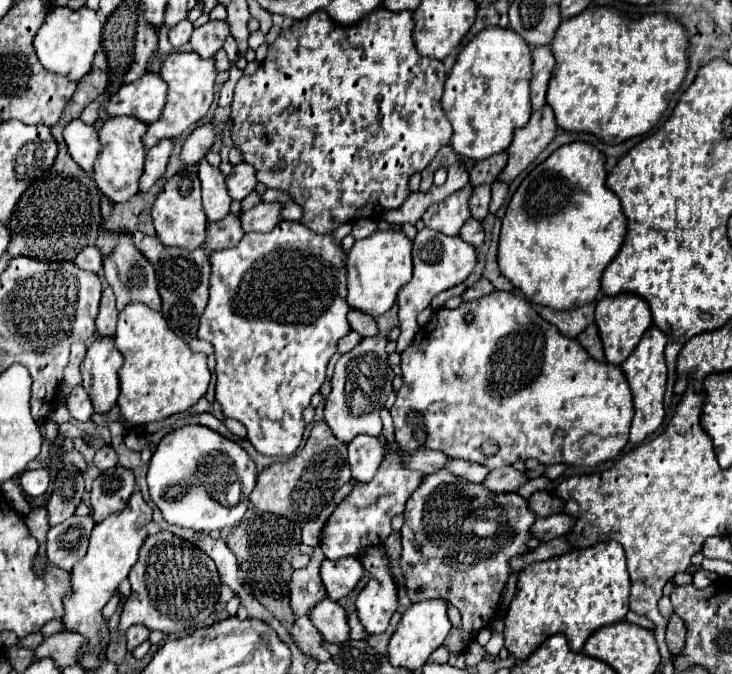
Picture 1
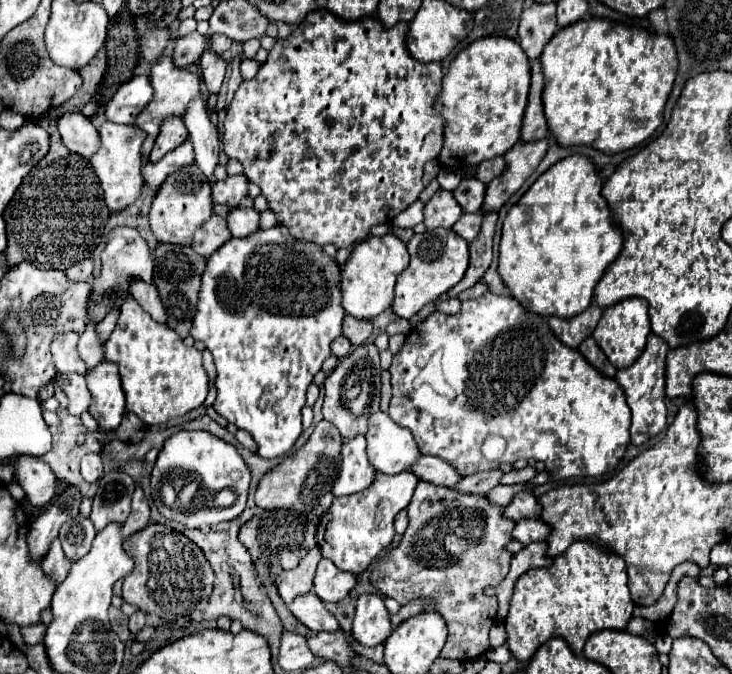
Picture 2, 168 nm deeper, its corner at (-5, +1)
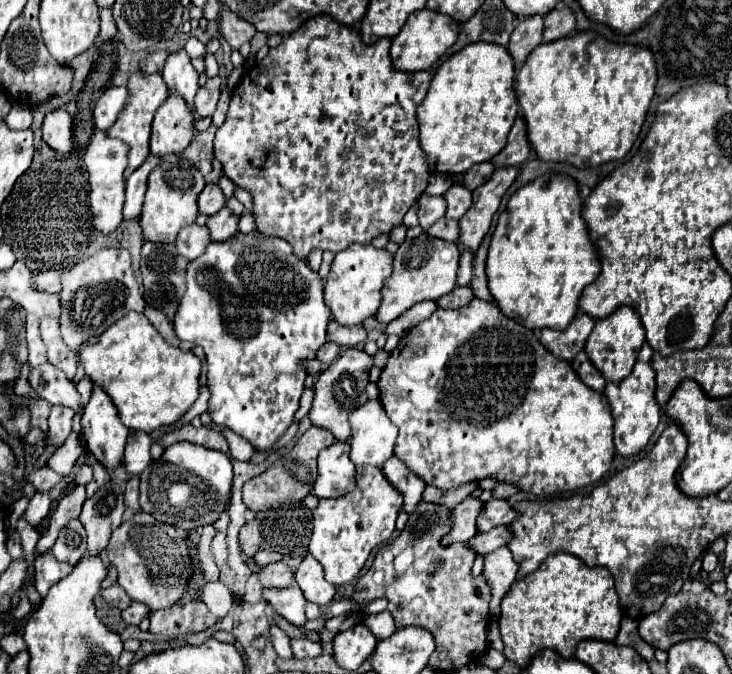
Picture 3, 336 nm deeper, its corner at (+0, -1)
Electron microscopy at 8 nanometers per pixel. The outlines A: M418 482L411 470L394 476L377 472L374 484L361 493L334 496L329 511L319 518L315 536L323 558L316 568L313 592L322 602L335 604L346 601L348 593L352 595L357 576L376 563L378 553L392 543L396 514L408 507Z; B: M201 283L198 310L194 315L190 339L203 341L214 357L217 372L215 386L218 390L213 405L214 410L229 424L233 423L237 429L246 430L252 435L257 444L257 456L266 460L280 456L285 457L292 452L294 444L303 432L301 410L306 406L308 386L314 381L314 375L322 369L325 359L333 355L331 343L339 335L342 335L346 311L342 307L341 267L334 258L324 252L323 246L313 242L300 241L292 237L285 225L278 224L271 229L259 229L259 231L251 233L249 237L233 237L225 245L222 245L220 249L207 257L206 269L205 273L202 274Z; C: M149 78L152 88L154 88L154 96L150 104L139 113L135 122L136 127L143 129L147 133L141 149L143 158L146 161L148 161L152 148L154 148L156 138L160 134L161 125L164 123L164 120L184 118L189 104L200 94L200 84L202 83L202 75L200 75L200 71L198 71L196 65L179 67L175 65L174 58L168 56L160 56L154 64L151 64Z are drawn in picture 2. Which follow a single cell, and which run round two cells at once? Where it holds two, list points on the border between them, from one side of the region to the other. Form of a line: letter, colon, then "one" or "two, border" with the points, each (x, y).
A: two, border (323, 558), (329, 558), (342, 570), (354, 572), (357, 575)
B: one
C: one

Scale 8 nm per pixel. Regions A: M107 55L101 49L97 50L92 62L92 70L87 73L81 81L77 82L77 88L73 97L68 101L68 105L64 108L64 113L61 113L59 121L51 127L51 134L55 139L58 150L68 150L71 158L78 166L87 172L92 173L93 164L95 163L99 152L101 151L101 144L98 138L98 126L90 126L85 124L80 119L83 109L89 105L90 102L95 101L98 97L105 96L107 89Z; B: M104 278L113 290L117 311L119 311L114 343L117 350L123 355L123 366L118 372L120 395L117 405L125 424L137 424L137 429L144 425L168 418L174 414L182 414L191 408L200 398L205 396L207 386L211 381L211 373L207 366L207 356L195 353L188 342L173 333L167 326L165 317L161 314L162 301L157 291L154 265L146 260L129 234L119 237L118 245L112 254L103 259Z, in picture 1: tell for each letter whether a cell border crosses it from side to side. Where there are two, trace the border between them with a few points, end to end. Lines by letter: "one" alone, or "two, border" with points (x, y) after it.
A: two, border (79, 119), (72, 119), (62, 129), (61, 135), (67, 149)
B: two, border (119, 311), (132, 301), (140, 301), (150, 308), (159, 311)

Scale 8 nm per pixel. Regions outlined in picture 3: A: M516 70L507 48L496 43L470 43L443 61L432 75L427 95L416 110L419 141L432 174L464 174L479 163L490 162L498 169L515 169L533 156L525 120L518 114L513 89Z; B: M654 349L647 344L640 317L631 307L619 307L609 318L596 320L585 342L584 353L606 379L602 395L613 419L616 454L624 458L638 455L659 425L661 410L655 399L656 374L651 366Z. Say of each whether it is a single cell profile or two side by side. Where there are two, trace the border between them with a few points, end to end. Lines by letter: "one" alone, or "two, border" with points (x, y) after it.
A: two, border (518, 114), (509, 128), (505, 144), (490, 161)
B: two, border (646, 342), (638, 350), (632, 370), (628, 375), (620, 380), (606, 382)

